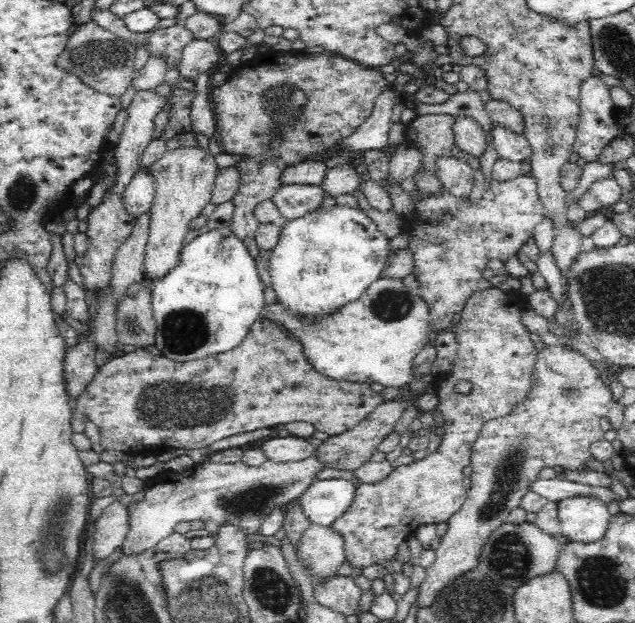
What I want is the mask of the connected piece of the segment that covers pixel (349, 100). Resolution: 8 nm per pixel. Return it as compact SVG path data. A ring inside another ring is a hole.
M269 48L266 53L246 57L229 72L224 85L213 87L210 103L213 103L217 119L216 131L219 131L217 135L221 135L221 147L225 147L227 153L243 153L243 159L237 163L240 188L232 197L234 212L230 228L235 236L242 238L254 259L259 257L261 251L255 239L260 224L254 216L255 207L261 201L271 200L282 186L283 169L306 162L314 156L318 161L326 161L344 151L341 142L353 135L355 129L371 116L376 100L388 85L379 68L369 68L341 55L305 51L278 54Z

